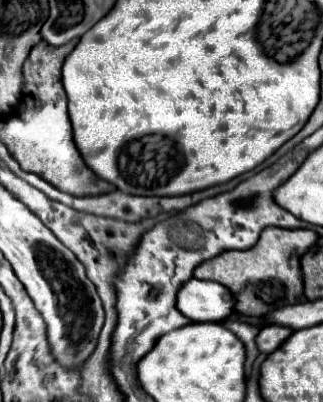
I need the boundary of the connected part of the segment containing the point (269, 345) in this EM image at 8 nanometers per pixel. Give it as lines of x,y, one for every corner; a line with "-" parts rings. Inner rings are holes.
265,326
265,328
261,328
257,338
255,338
259,352
271,354
273,350
277,350
291,336
291,332
293,330
285,328
285,326

